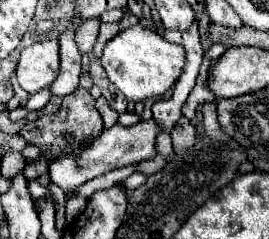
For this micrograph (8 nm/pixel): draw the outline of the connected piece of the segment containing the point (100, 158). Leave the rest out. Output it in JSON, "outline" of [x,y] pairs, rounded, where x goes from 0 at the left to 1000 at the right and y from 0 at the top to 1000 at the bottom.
{"outline":[[[558,494],[543,510],[513,510],[483,536],[461,536],[446,519],[424,519],[416,536],[401,544],[379,544],[379,561],[349,586],[349,603],[312,628],[297,653],[230,653],[216,669],[201,669],[186,686],[186,711],[178,711],[178,736],[201,770],[216,770],[238,803],[260,803],[275,795],[283,778],[372,736],[372,728],[394,728],[409,711],[431,711],[431,703],[454,703],[454,695],[483,695],[483,686],[520,686],[535,669],[558,669],[587,644],[580,628],[580,577],[595,569],[602,536],[595,519]]]}

